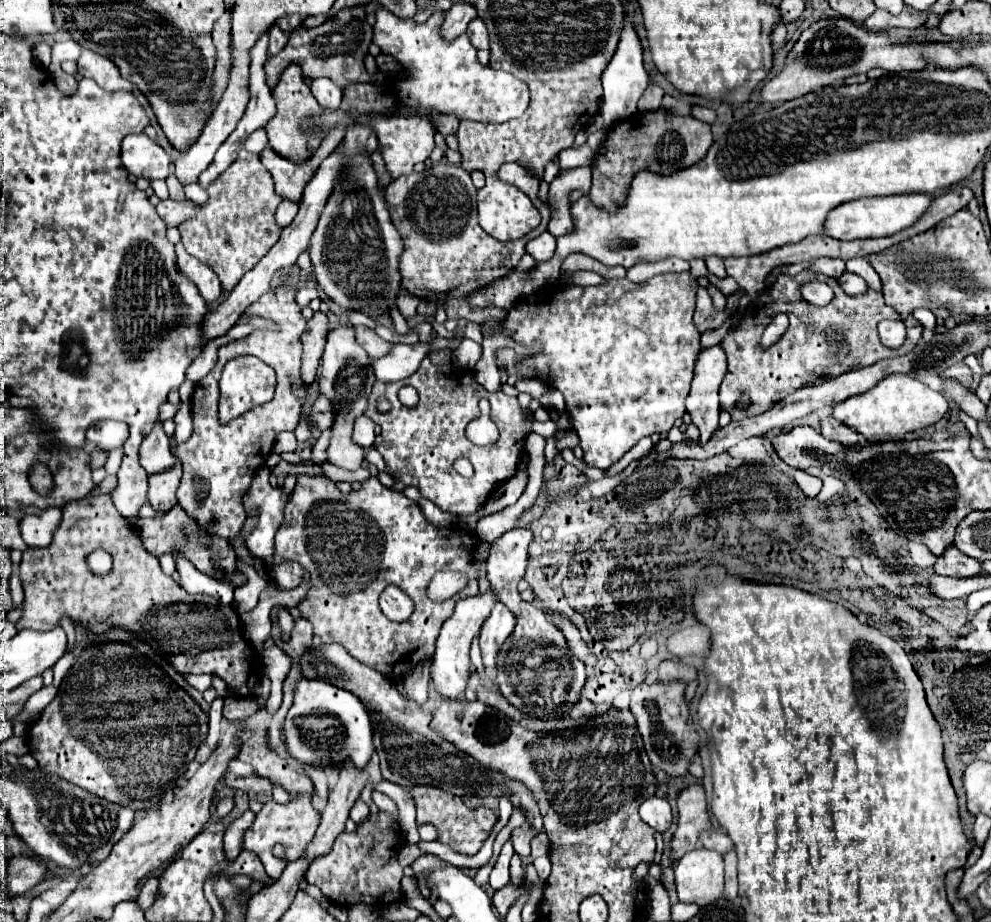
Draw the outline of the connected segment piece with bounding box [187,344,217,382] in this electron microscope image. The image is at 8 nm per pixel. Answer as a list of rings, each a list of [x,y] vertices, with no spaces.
[[[207,344],[207,352],[203,352],[203,356],[199,356],[199,360],[191,364],[191,368],[187,368],[187,378],[191,382],[199,382],[201,378],[207,376],[207,372],[215,366],[215,362],[217,362],[217,348]]]

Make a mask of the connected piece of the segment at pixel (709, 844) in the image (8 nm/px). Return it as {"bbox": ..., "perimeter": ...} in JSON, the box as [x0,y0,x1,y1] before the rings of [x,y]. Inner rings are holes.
{"bbox":[701,828,735,854],"perimeter":[[[709,828],[709,830],[705,830],[705,832],[701,834],[701,844],[703,844],[705,848],[709,848],[709,850],[719,852],[719,854],[727,854],[727,852],[731,852],[731,850],[735,848],[733,842],[731,842],[731,838],[729,838],[727,834],[717,832],[717,830],[713,830],[713,828]]]}

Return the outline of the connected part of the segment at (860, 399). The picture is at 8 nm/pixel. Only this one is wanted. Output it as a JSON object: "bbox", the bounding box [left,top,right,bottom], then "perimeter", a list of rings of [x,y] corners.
{"bbox":[833,374,949,440],"perimeter":[[[889,374],[879,380],[871,390],[857,396],[849,396],[845,402],[833,406],[833,418],[861,432],[867,440],[875,440],[885,434],[891,438],[901,438],[907,432],[939,422],[947,412],[949,400],[943,392],[929,388],[927,384],[907,374]]]}

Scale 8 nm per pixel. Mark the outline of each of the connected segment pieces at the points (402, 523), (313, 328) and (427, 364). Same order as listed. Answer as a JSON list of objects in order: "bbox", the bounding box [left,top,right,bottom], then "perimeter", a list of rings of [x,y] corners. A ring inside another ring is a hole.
[{"bbox":[275,474,479,682],"perimeter":[[[299,474],[291,500],[287,504],[287,520],[275,536],[275,552],[279,560],[297,560],[301,566],[305,566],[311,572],[313,586],[307,600],[299,604],[299,610],[313,624],[313,646],[337,642],[353,658],[375,668],[393,682],[409,674],[417,666],[417,662],[433,656],[435,640],[441,632],[443,622],[447,620],[447,616],[451,616],[455,600],[479,592],[477,566],[473,558],[475,544],[477,536],[471,534],[469,530],[461,532],[459,526],[437,528],[429,524],[423,518],[415,500],[409,500],[403,492],[395,492],[383,486],[375,476],[363,482],[361,490],[351,492],[347,496],[327,476]],[[437,570],[463,572],[469,576],[469,584],[445,602],[431,602],[425,596],[425,588]],[[389,584],[399,586],[415,602],[415,610],[411,618],[405,622],[389,620],[379,608],[379,594]]]},{"bbox":[301,312,329,384],"perimeter":[[[315,312],[313,318],[307,322],[307,328],[301,336],[303,342],[303,366],[301,366],[301,378],[305,384],[311,384],[317,374],[319,358],[323,354],[325,338],[329,334],[329,318],[325,312]]]},{"bbox":[367,356,531,516],"perimeter":[[[429,356],[423,358],[419,370],[403,380],[405,386],[413,386],[419,392],[419,404],[407,408],[399,404],[397,392],[399,384],[373,384],[367,416],[381,426],[381,434],[375,438],[375,448],[381,452],[387,472],[407,486],[415,486],[423,498],[437,504],[443,512],[453,516],[475,514],[503,482],[507,482],[515,472],[525,454],[525,440],[531,434],[531,420],[523,414],[515,396],[503,392],[487,392],[473,374],[463,370],[453,370],[449,374],[435,374],[435,364]],[[387,398],[391,402],[389,412],[377,410],[377,400]],[[487,398],[491,404],[491,420],[499,428],[499,440],[489,446],[477,446],[465,436],[465,426],[479,418],[479,400]],[[455,458],[467,458],[475,474],[473,478],[463,478],[453,470]]]}]

